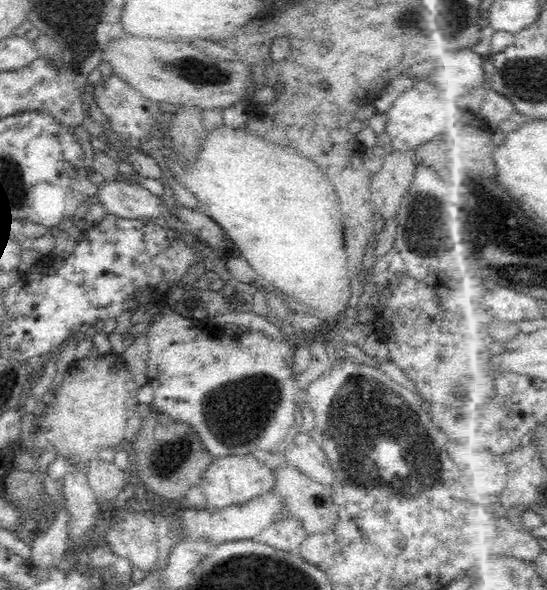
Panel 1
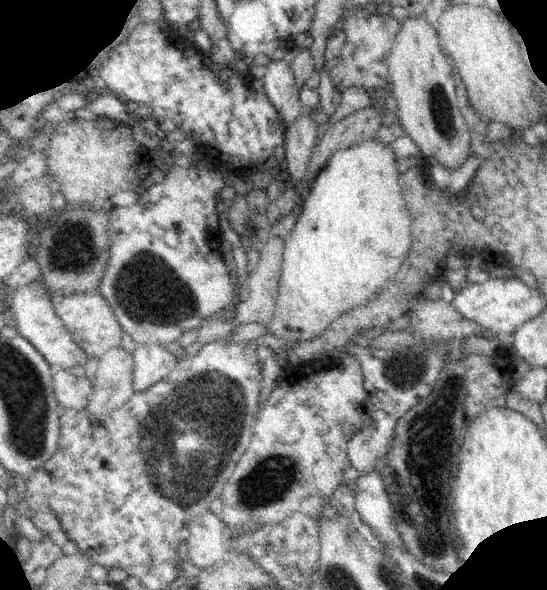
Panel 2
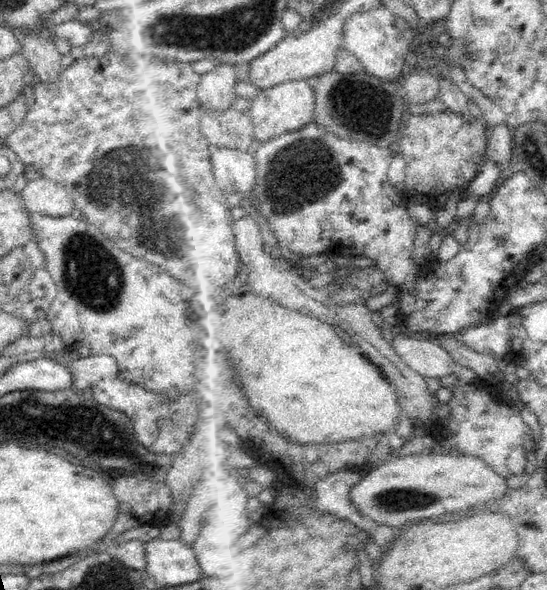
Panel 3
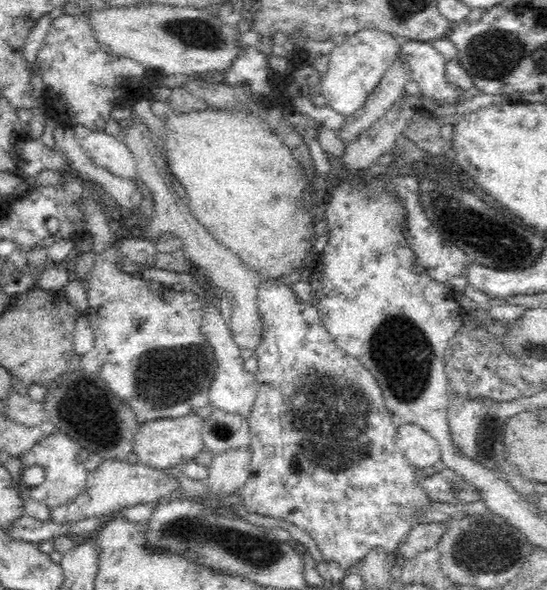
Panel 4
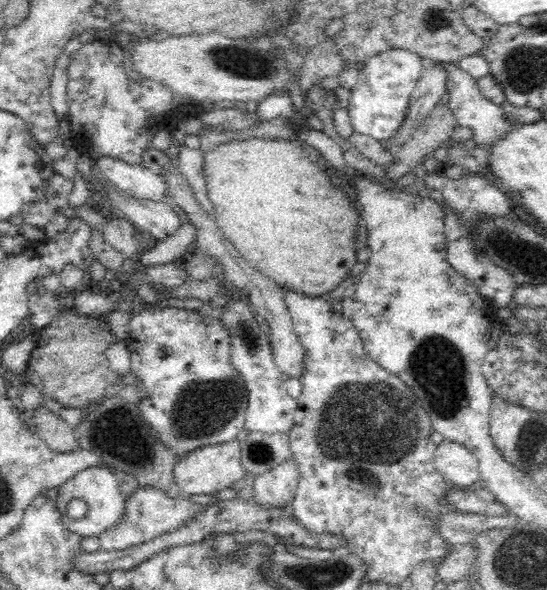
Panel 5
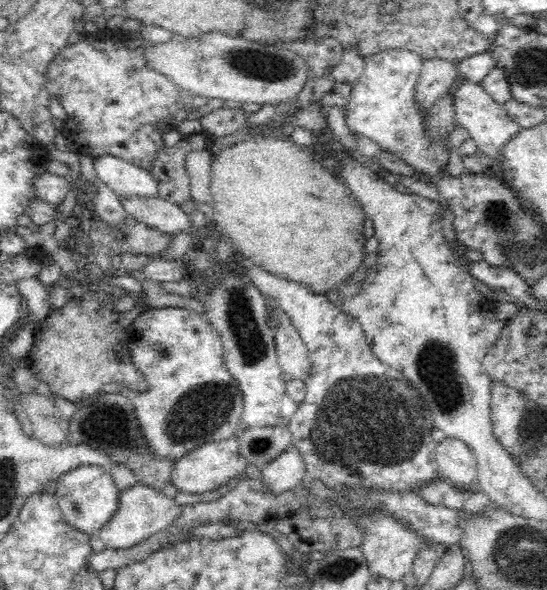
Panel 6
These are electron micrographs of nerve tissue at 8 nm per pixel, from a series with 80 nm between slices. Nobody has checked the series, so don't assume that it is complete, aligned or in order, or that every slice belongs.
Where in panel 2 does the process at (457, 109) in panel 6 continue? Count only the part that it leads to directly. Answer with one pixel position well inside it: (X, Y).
(542, 341)

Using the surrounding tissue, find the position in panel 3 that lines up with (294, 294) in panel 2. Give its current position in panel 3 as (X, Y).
(269, 315)

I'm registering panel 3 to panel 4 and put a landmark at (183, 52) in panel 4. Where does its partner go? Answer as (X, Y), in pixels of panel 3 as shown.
(392, 483)

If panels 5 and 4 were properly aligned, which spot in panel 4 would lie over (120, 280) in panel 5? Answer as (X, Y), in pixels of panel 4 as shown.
(86, 248)

